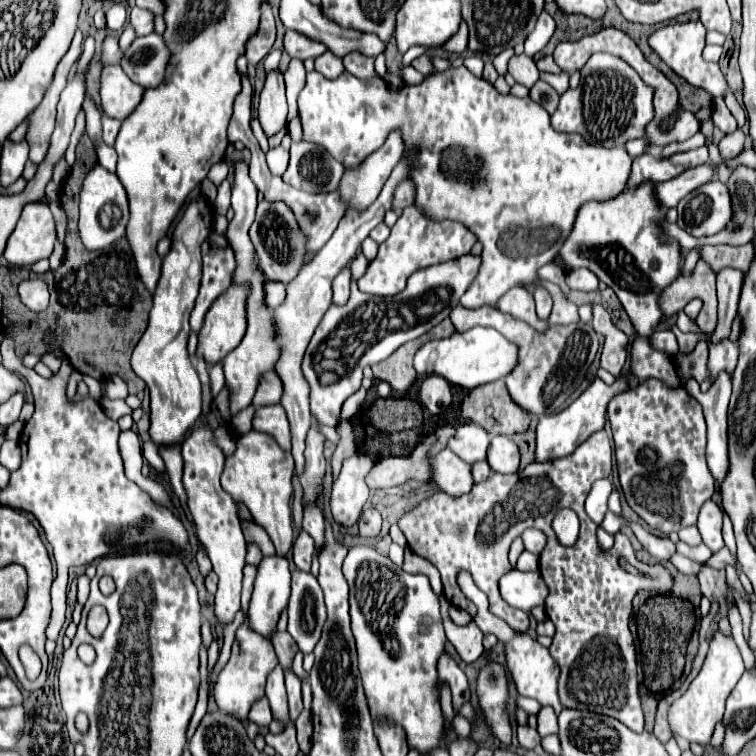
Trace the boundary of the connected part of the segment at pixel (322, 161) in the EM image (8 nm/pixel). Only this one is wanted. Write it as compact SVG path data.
M300 141L290 145L290 165L282 179L300 191L328 193L336 191L342 173L344 167L322 145Z

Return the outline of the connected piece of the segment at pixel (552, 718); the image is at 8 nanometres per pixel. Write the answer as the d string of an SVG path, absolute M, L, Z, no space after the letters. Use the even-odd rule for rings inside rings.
M542 707L540 711L538 711L538 733L540 733L540 737L546 737L546 735L552 735L552 733L556 733L556 725L558 725L558 721L556 721L556 713L554 713L554 709L550 709L550 707Z

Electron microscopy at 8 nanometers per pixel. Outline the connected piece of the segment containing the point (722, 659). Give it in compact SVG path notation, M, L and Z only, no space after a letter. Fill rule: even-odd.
M718 631L714 641L710 643L708 657L706 657L698 677L690 683L688 691L680 699L676 699L672 703L672 707L668 709L668 725L670 725L672 737L684 737L690 743L708 745L716 723L724 715L726 697L736 687L740 677L742 677L742 655L740 655L734 639L728 639Z

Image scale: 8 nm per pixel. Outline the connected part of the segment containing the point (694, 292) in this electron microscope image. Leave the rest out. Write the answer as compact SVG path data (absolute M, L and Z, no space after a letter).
M698 261L694 273L688 277L678 277L670 283L660 295L660 309L664 315L672 317L678 309L682 309L690 299L700 297L704 301L700 324L697 324L703 333L712 333L717 325L717 293L716 273L704 263Z

